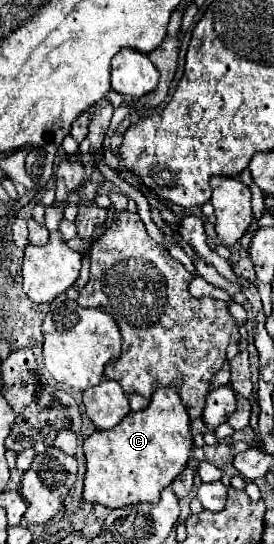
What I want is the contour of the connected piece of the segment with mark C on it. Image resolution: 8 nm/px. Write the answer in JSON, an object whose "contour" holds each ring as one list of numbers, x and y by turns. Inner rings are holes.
{"contour":[[161,386,153,392,151,402,147,408,139,412,129,412,117,426,109,430,97,430,83,442,85,458,87,458,87,474,85,474,85,488,83,500,97,502,107,508,121,508,135,502,159,502,159,494,167,488,187,466,187,460,193,452,193,438,191,438,191,420,183,400,179,398,179,390,175,386]]}

